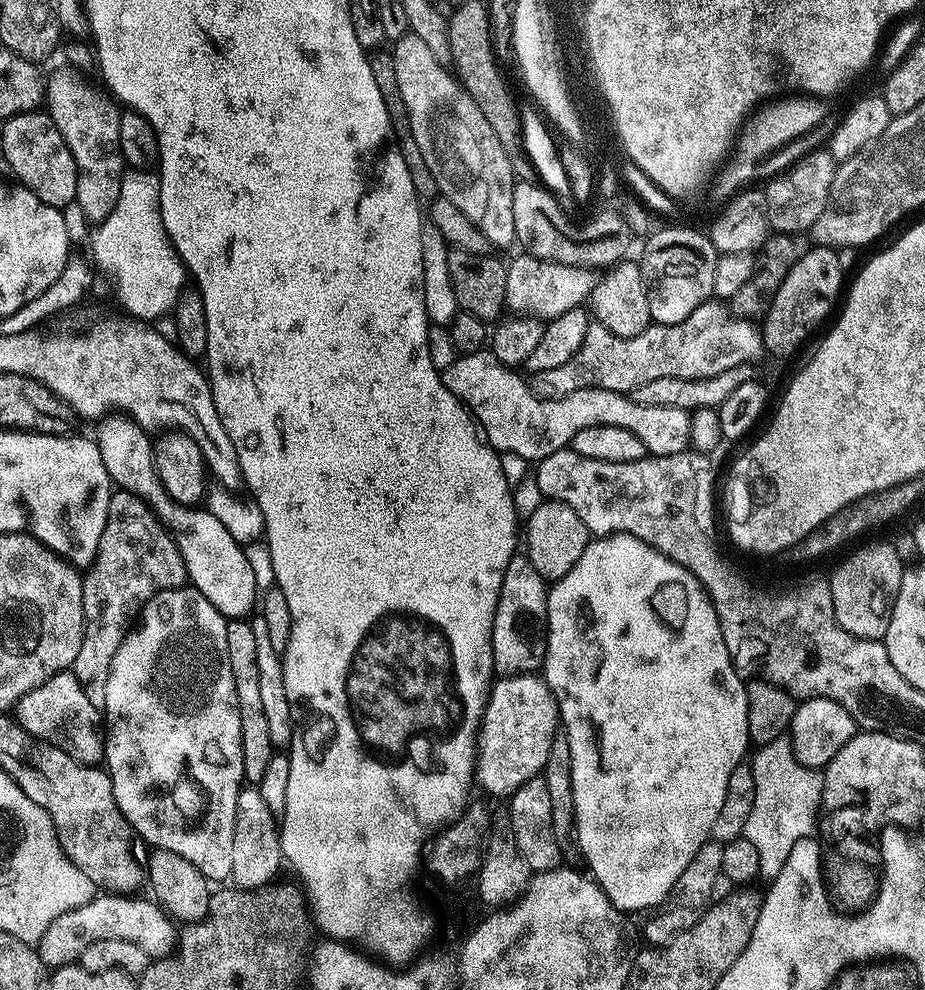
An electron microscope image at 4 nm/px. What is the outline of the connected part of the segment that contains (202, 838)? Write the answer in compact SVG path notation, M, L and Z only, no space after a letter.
M199 587L167 588L159 592L144 605L134 630L125 636L114 662L110 662L110 678L106 678L106 702L102 709L106 721L104 732L103 763L108 764L106 775L112 783L111 796L118 806L123 823L128 824L137 837L141 836L153 849L174 850L182 854L186 862L198 866L209 882L227 881L234 870L234 822L236 821L236 803L244 779L244 759L242 758L242 718L238 710L238 694L234 690L234 674L230 670L230 653L226 647L225 613L212 604L213 601Z

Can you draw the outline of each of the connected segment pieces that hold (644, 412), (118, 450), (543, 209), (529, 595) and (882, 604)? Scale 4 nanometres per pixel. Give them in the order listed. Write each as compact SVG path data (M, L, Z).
M491 350L457 355L454 366L442 373L444 384L472 414L485 441L497 452L539 462L571 445L578 430L586 426L622 426L642 438L653 456L689 451L692 442L692 417L674 406L642 406L629 395L614 390L587 388L566 398L543 400L530 390L519 371L506 367Z
M120 416L109 417L104 423L99 425L100 433L95 434L94 441L100 447L102 461L105 462L111 483L117 489L141 496L150 505L176 539L182 562L189 574L196 572L195 556L200 556L199 587L206 590L209 597L221 596L222 599L228 600L226 612L229 617L247 617L247 612L252 607L257 607L258 587L244 553L245 545L230 538L226 526L222 526L222 522L218 522L212 512L200 506L179 504L170 498L170 494L166 494L156 473L153 441L143 429L137 427L132 420Z
M517 179L512 185L514 194L514 230L516 244L525 253L536 259L548 260L549 263L565 264L567 267L578 267L589 270L607 269L617 263L619 257L616 252L600 252L600 248L592 248L592 238L575 240L567 236L562 229L568 220L564 217L565 209L560 206L551 192L540 182L531 184L528 180Z
M527 555L510 558L506 574L502 574L502 590L492 627L492 662L497 673L504 676L523 676L544 667L544 647L548 641L549 585L534 570Z
M892 542L886 544L868 544L857 552L852 552L827 577L830 586L830 598L834 598L834 618L838 618L838 626L858 638L883 641L886 630L890 630L890 618L894 610L894 602L898 598L898 590L902 586L902 574L906 565L899 560Z

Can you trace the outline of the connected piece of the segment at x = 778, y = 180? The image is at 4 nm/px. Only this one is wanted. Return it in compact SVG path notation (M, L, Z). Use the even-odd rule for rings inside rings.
M820 150L802 157L785 172L778 173L763 189L769 207L771 231L807 233L812 225L818 222L821 214L828 211L828 195L832 189L837 167L838 161L827 150Z

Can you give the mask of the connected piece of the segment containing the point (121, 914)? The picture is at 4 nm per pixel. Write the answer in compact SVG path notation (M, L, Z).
M96 894L90 902L74 910L66 910L59 918L54 918L38 942L38 955L45 969L55 970L72 966L79 961L82 950L99 940L118 938L122 942L134 942L142 946L149 958L159 958L172 951L177 933L167 912L156 902L148 900L128 900L124 894Z

